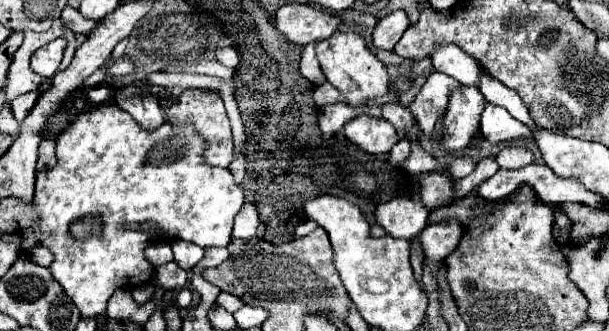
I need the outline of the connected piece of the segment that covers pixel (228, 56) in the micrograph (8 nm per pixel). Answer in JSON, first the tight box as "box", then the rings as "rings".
{"box":[217,48,239,68],"rings":[[[219,48],[217,50],[217,60],[225,66],[235,68],[239,64],[239,52],[235,48]]]}

